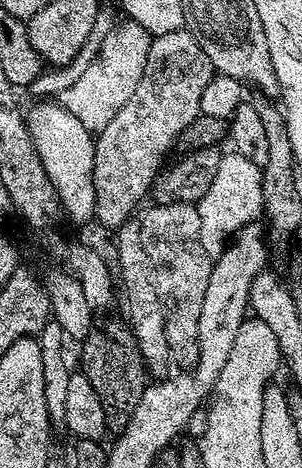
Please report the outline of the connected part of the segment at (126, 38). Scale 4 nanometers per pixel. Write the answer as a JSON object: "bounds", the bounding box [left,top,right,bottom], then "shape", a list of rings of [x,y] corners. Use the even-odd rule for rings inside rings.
{"bounds":[59,21,151,129],"shape":[[[132,21],[124,22],[118,22],[107,33],[98,56],[88,66],[88,70],[76,79],[75,85],[59,96],[61,106],[66,107],[75,117],[79,117],[79,121],[83,121],[83,125],[90,129],[98,126],[97,107],[101,110],[100,122],[104,124],[111,121],[111,117],[115,117],[115,113],[119,113],[119,109],[123,109],[123,105],[131,101],[131,93],[135,93],[139,77],[143,77],[151,36],[143,29],[143,25]]]}

